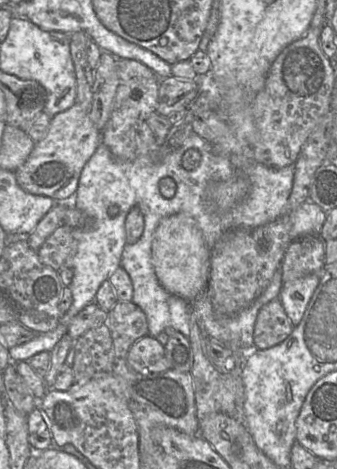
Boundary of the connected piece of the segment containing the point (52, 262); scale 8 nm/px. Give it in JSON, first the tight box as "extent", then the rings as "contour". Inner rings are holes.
{"extent":[37,225,77,271],"contour":[[[61,225],[44,241],[37,250],[44,265],[58,271],[62,267],[71,268],[71,259],[77,251],[77,241],[72,236],[72,228]]]}

